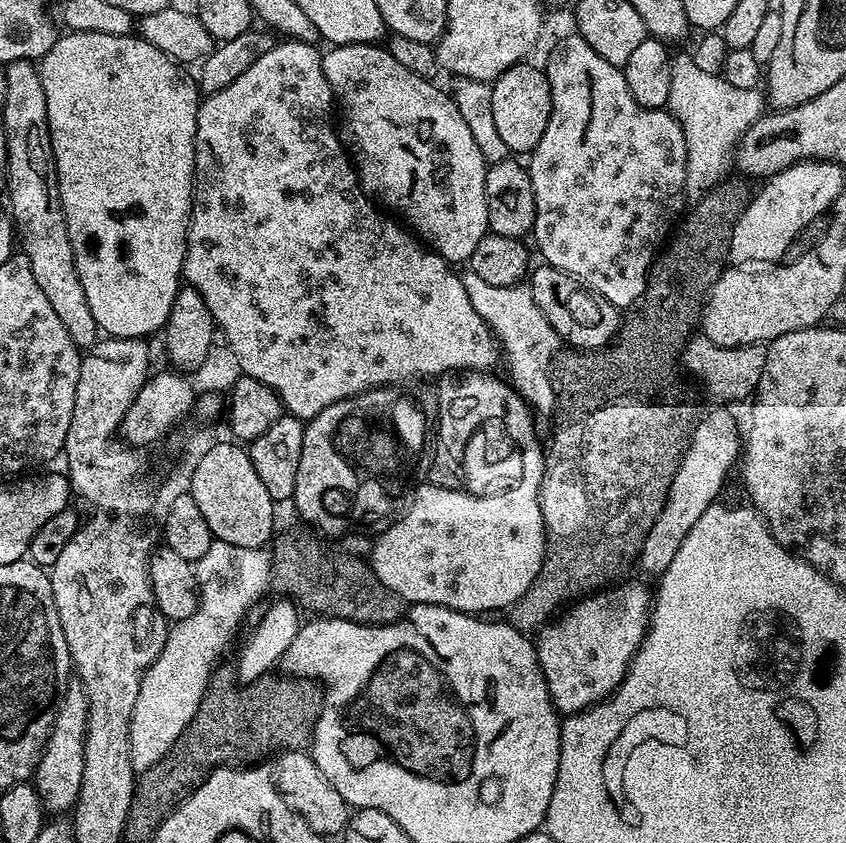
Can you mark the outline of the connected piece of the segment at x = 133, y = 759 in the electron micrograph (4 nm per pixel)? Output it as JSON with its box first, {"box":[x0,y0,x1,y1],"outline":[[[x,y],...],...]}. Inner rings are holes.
{"box":[130,539,272,774],"outline":[[[213,539],[202,558],[194,562],[199,605],[188,618],[175,621],[170,627],[162,654],[144,671],[142,686],[138,690],[138,702],[134,702],[134,714],[130,718],[130,762],[137,774],[150,770],[178,742],[182,730],[194,718],[205,692],[210,687],[212,663],[216,652],[226,651],[232,644],[236,630],[244,614],[269,591],[272,576],[272,553],[267,547],[254,548],[233,546],[228,542]]]}

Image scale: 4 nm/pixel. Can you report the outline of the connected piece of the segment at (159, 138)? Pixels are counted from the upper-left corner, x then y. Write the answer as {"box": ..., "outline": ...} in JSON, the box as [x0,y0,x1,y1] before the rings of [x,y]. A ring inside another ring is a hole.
{"box":[38,32,202,338],"outline":[[[68,32],[61,35],[50,46],[50,50],[38,61],[40,77],[42,78],[42,90],[46,94],[46,114],[48,115],[48,129],[52,139],[52,149],[56,159],[56,173],[58,174],[58,190],[62,198],[62,210],[66,218],[66,230],[70,234],[70,246],[74,250],[74,262],[78,270],[78,278],[82,282],[82,290],[86,290],[86,302],[90,302],[90,314],[94,314],[94,322],[101,333],[118,338],[141,338],[151,337],[151,332],[159,333],[164,327],[170,314],[170,306],[174,306],[176,291],[182,287],[182,273],[184,271],[184,252],[188,248],[188,222],[192,215],[192,193],[194,191],[194,177],[196,174],[196,115],[200,109],[202,93],[195,83],[192,84],[184,77],[185,69],[176,61],[170,59],[162,50],[150,46],[150,42],[140,39],[139,35],[115,36],[114,34],[94,34],[93,32]]]}

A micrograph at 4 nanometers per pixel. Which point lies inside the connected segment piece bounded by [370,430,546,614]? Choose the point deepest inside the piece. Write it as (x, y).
(476, 555)

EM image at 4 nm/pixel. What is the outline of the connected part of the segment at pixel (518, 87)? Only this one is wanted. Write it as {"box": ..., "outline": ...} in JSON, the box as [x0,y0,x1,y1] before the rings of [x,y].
{"box":[490,62,552,154],"outline":[[[521,62],[510,66],[510,70],[506,70],[490,84],[493,94],[495,129],[498,130],[499,137],[506,142],[506,146],[512,154],[520,154],[517,152],[531,154],[536,149],[538,142],[542,142],[542,134],[546,131],[546,122],[550,122],[552,113],[552,95],[547,71],[543,67],[535,68],[534,65],[528,63]]]}

